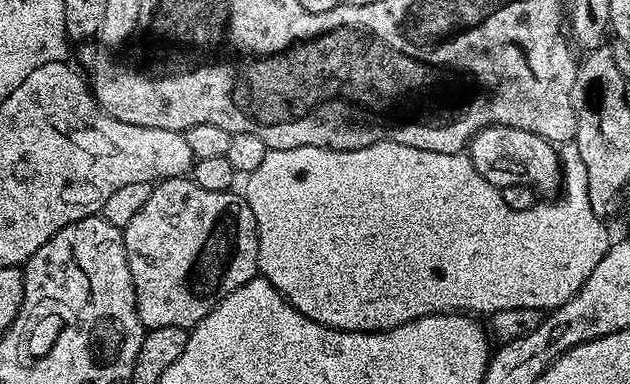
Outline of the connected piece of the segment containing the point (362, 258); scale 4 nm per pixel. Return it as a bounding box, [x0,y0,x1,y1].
[244,141,612,342]

